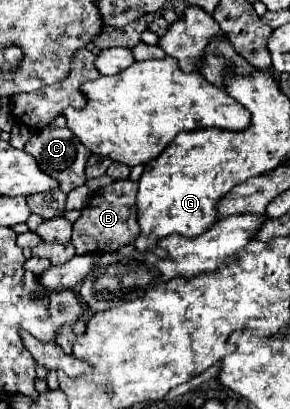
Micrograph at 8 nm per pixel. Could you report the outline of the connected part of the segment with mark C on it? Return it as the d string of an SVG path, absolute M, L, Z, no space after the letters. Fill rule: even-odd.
M62 114L58 118L54 118L50 122L50 126L34 132L34 136L30 138L30 142L24 146L24 152L28 152L30 156L34 156L34 160L42 168L42 172L46 172L48 176L52 176L60 184L62 192L66 192L66 194L86 182L84 166L86 166L86 160L90 158L92 152L88 148L84 148L82 142L68 130L66 118Z

